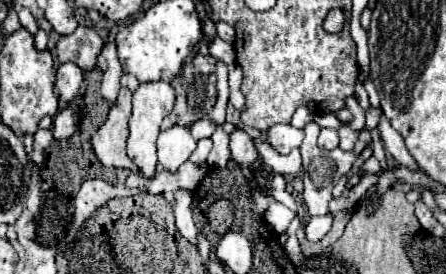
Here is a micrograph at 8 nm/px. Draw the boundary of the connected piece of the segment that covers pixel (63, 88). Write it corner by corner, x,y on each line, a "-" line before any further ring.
63,63
57,69
55,89
57,89
61,101
69,103
69,101
77,99
81,95
81,85
83,85
83,73
81,73
81,69
77,65

